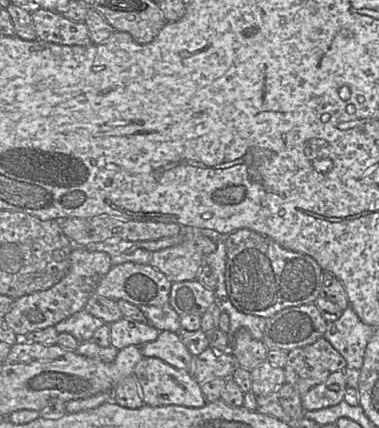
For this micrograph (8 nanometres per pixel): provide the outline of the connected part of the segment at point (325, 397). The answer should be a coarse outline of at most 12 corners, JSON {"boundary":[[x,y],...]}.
{"boundary":[[344,371],[301,397],[306,411],[335,406],[344,400]]}

